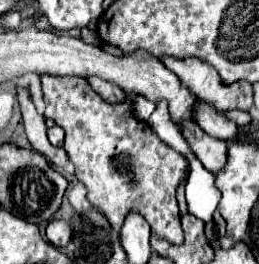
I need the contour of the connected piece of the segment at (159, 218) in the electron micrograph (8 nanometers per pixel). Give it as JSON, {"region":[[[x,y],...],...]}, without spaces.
{"region":[[[48,74],[42,76],[42,92],[46,102],[44,116],[64,128],[64,150],[74,164],[74,176],[88,190],[90,204],[102,212],[116,230],[122,228],[130,212],[138,212],[158,238],[180,244],[184,236],[176,188],[188,176],[188,160],[162,142],[146,122],[134,118],[130,98],[124,106],[112,106],[92,90],[86,78],[56,78]]]}

